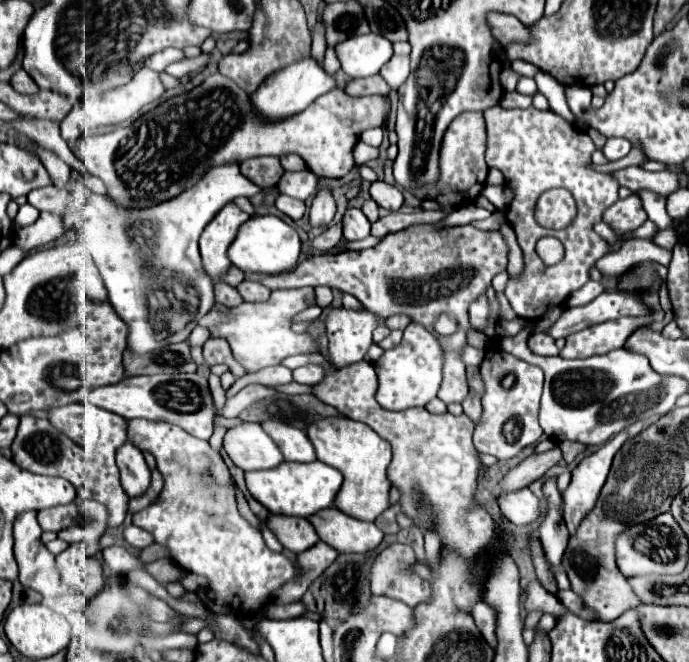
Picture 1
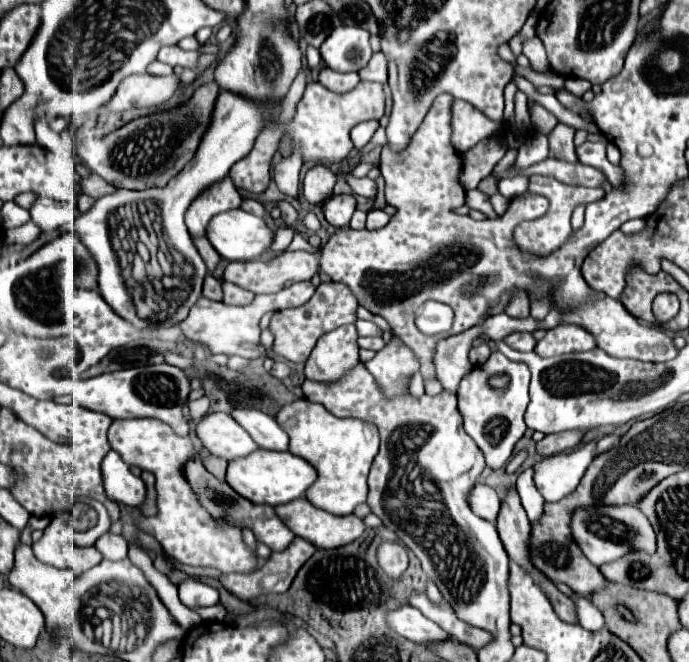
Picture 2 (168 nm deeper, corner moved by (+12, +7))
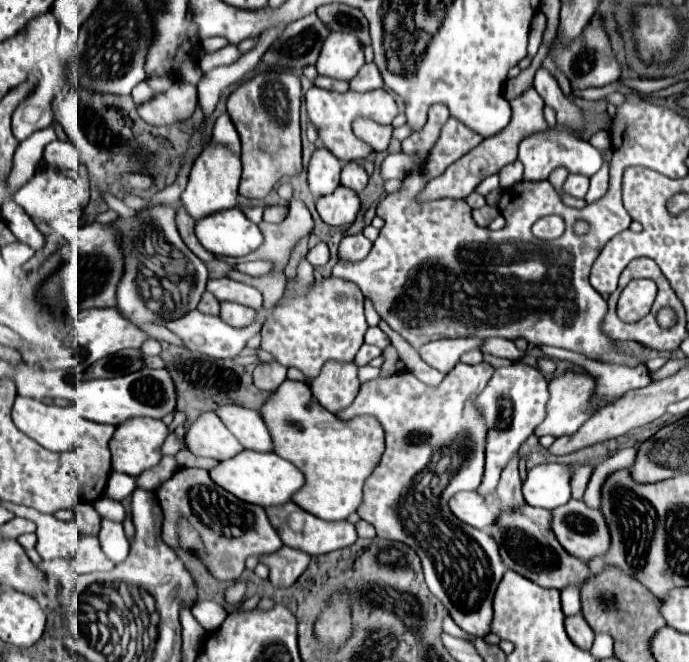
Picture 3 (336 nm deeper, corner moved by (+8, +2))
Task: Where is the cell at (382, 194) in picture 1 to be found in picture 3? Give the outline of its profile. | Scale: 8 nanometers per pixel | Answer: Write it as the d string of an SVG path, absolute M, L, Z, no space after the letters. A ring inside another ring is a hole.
M350 161L342 167L342 175L340 175L340 183L348 189L354 189L356 193L360 193L362 189L366 189L368 185L368 173L364 171L362 165Z

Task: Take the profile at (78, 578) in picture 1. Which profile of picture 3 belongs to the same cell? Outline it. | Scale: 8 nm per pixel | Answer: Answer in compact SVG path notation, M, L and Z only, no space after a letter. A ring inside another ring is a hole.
M2 503L16 517L28 517L36 523L36 551L42 559L58 559L58 557L74 557L80 541L80 531L74 521L58 521L52 515L44 515L30 507L20 507L16 503Z

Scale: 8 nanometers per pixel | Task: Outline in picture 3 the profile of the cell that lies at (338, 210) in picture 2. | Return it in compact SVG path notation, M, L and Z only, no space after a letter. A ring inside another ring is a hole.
M342 185L336 187L328 197L320 197L316 201L316 211L324 223L334 227L348 227L354 223L356 213L360 209L360 199L352 189L344 189Z

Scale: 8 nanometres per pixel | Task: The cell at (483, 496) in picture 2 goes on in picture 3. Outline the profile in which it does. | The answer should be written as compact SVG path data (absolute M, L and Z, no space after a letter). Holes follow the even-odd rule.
M476 491L456 493L452 501L448 501L448 507L456 517L460 517L460 521L476 529L488 529L496 519L496 513L484 503L484 499Z

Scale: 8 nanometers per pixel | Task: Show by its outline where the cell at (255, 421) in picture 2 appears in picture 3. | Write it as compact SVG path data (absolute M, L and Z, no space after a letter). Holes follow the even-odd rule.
M224 405L216 409L216 415L224 421L230 433L244 445L244 449L272 451L272 437L264 427L264 421L258 411L238 405Z

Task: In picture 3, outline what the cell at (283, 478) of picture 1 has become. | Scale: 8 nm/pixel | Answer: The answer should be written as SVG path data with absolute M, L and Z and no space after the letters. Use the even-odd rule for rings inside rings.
M240 451L236 457L228 461L220 461L214 469L208 471L212 481L226 489L228 493L236 495L238 499L246 503L254 503L260 507L270 507L270 505L284 505L290 501L290 497L304 485L304 475L278 457L276 453L258 453L258 451Z

